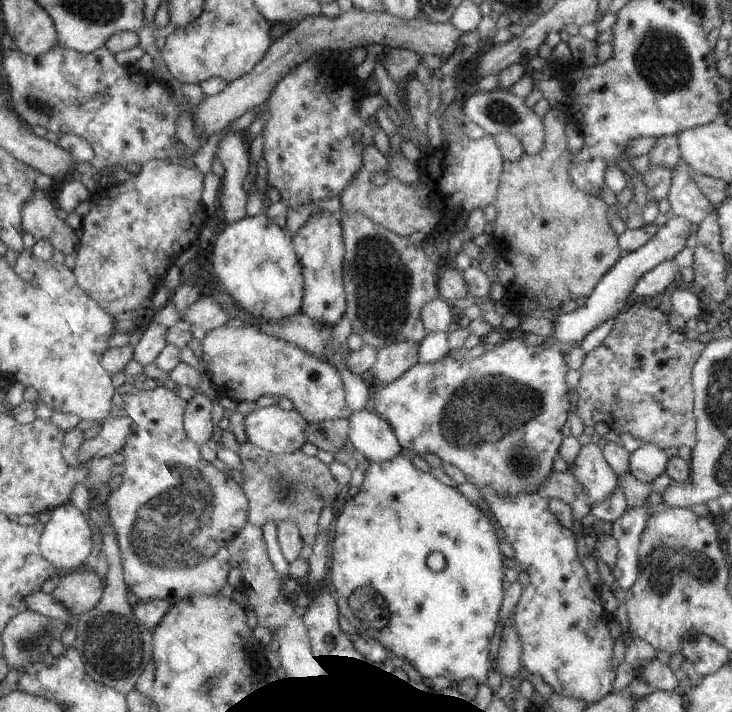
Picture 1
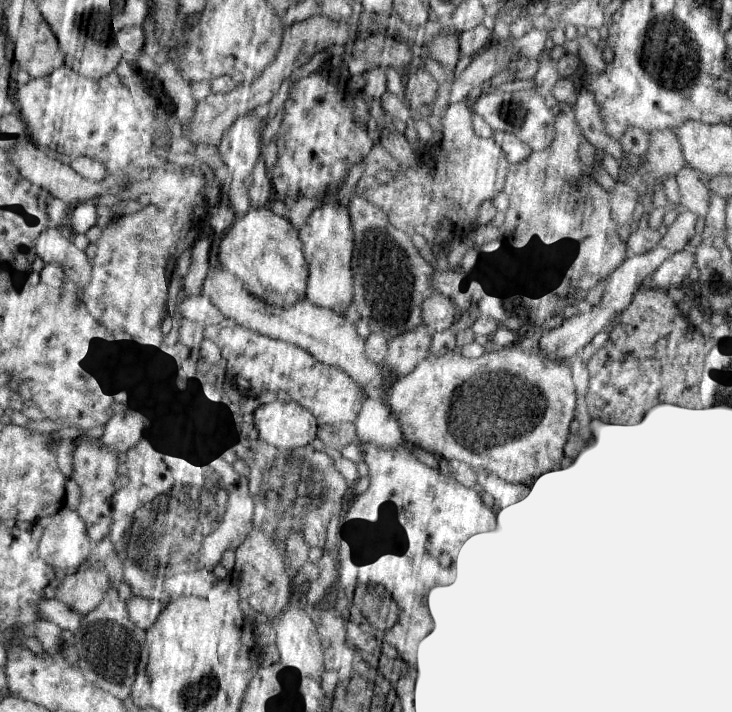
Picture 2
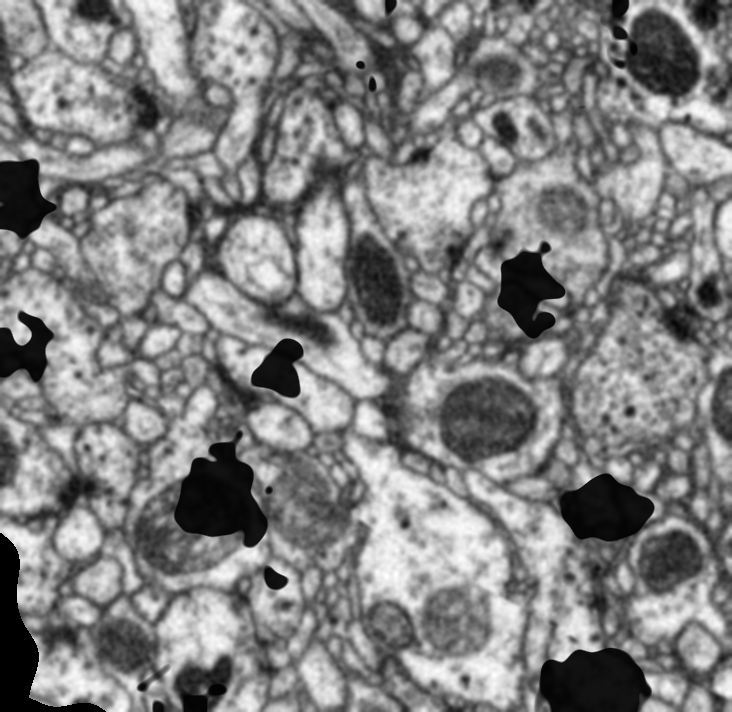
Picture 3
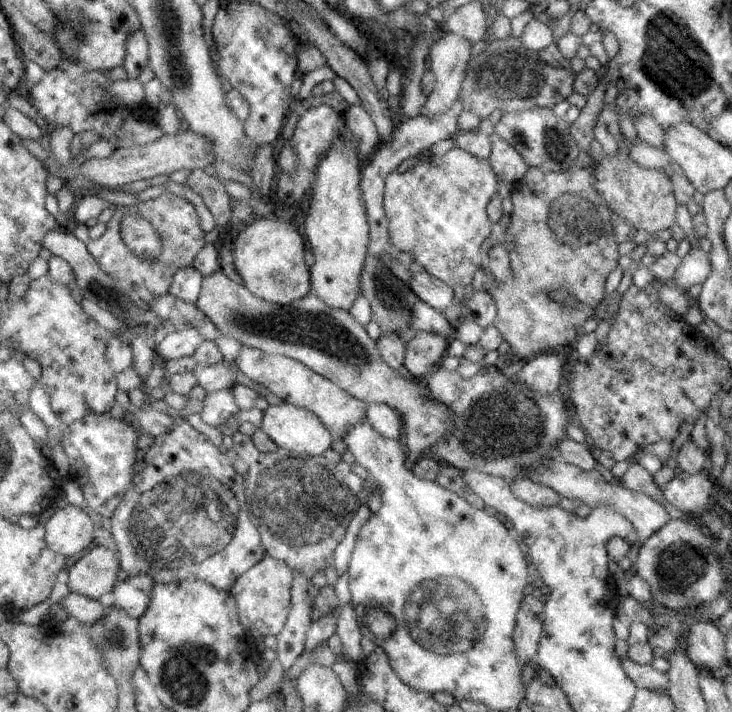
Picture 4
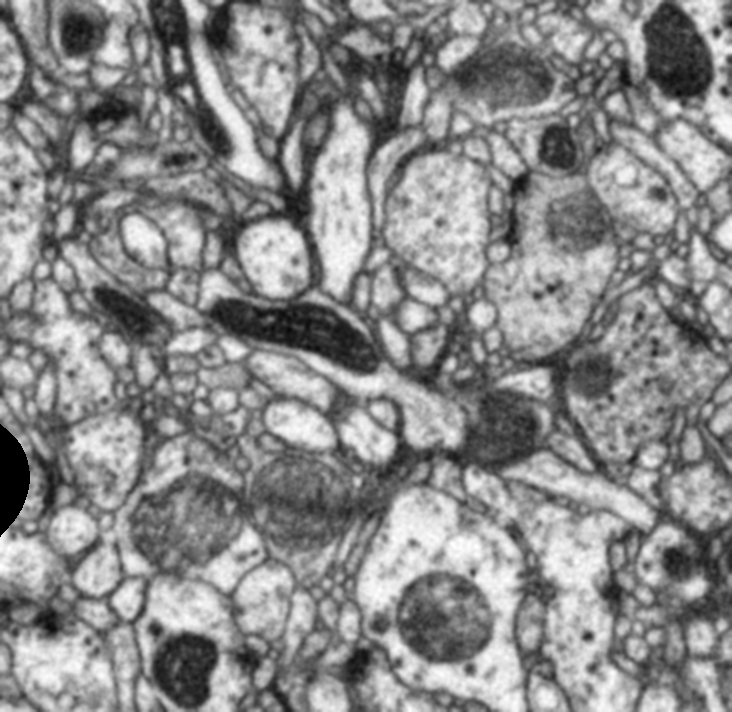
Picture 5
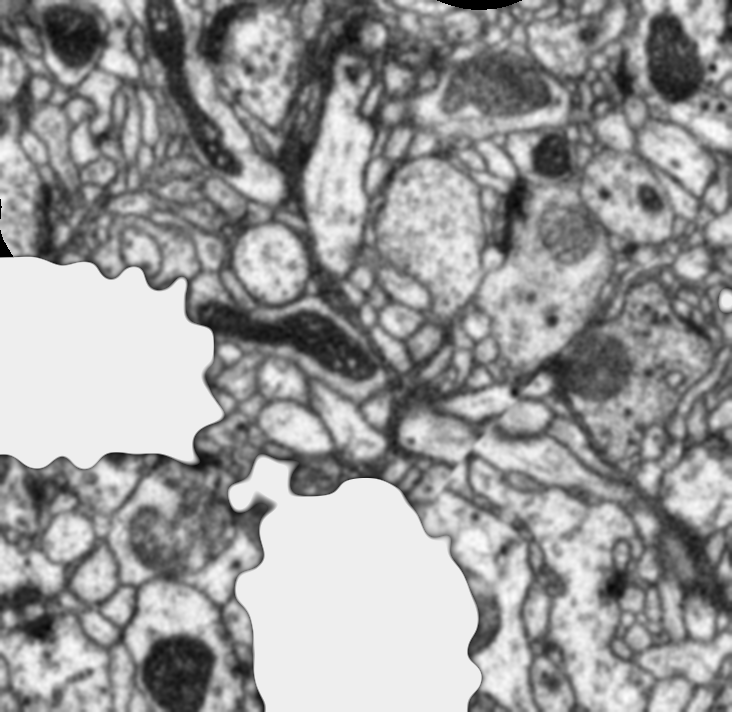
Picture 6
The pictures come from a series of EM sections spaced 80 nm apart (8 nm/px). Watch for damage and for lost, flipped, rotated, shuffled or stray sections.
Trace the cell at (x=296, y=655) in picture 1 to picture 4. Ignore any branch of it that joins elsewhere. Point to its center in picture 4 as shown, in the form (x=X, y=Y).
(x=322, y=696)

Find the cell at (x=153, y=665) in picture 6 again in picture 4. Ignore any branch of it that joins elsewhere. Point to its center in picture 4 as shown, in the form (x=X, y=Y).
(x=202, y=663)

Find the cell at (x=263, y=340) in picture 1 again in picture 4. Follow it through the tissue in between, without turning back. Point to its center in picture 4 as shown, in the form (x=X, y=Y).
(x=295, y=384)

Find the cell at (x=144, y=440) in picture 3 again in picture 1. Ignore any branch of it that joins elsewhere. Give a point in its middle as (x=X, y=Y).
(x=111, y=438)

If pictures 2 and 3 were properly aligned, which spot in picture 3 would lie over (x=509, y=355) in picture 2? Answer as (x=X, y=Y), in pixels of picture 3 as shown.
(x=499, y=362)

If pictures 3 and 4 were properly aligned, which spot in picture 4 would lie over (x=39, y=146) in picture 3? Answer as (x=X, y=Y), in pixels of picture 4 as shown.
(x=51, y=152)

